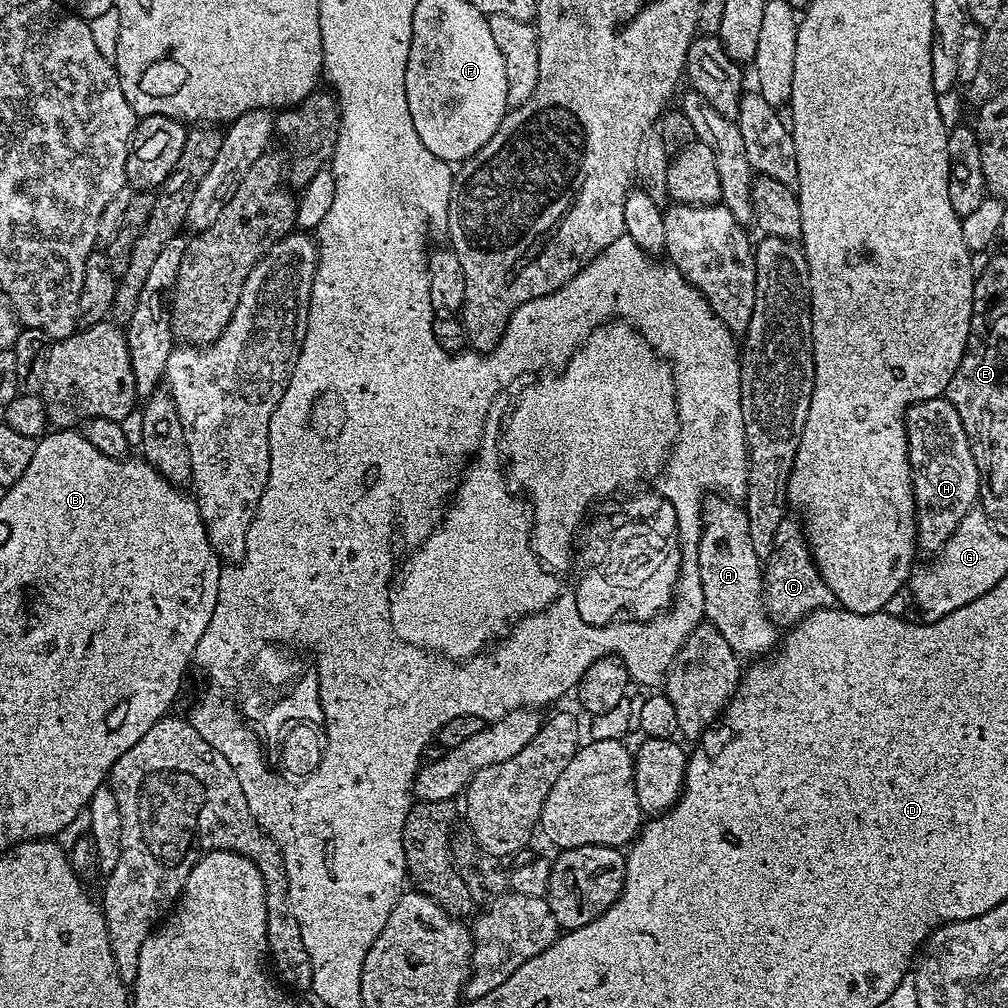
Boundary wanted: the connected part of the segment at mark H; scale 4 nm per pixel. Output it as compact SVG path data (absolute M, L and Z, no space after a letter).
M944 396L912 404L908 408L908 415L904 417L904 425L908 435L908 461L912 467L912 485L916 499L916 542L921 553L936 554L952 537L954 530L958 530L962 518L966 518L966 514L977 507L980 498L980 471L974 462L962 418L958 418L958 410L954 410L952 403Z

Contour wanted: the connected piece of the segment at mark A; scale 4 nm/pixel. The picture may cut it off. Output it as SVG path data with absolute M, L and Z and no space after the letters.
M705 499L704 510L700 514L698 570L702 578L707 623L719 630L722 638L726 638L741 658L760 658L771 653L778 644L778 628L764 611L762 557L754 554L748 516L735 499Z

